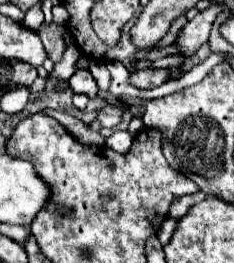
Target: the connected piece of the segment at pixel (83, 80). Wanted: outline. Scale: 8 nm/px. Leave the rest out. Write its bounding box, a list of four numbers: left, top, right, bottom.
[69,71,97,99]

